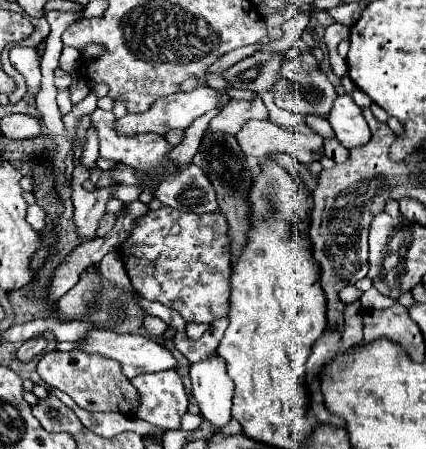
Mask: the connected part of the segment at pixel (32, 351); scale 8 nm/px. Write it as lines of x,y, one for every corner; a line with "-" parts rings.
33,337
33,339
25,341
25,343
19,347
17,357
19,357
19,361
29,363
29,361
33,361
37,355
41,355
43,351
45,351
45,339
43,339
43,337

